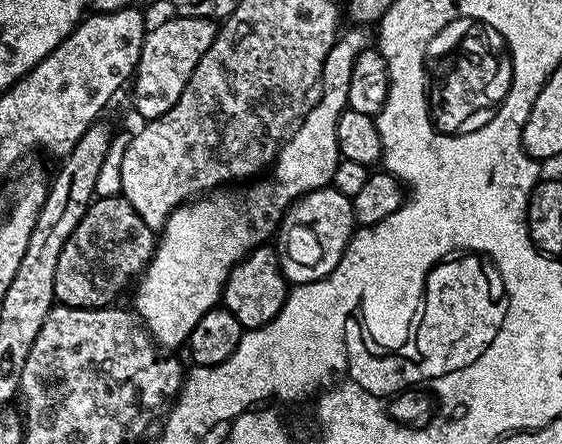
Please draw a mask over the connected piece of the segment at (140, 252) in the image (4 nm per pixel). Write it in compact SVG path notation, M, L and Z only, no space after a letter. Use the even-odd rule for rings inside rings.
M121 195L95 198L88 211L68 237L68 241L60 251L59 262L56 263L55 286L53 295L57 304L70 306L73 309L107 308L130 283L141 276L154 253L156 233L142 219L126 197Z

